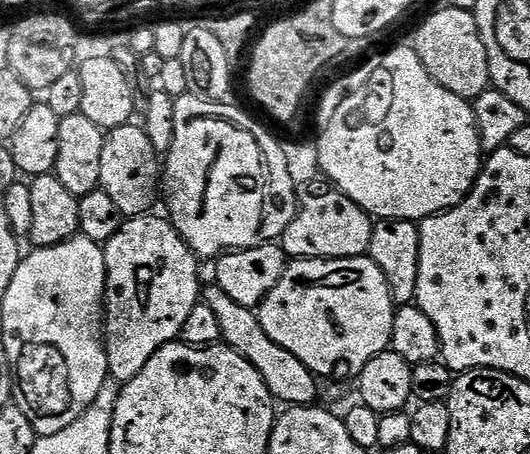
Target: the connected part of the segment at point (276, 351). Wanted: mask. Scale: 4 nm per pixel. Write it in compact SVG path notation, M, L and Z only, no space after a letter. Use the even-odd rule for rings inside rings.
M215 285L203 288L202 299L210 305L210 309L214 309L214 314L218 317L221 340L242 357L246 357L246 361L250 361L254 369L258 369L262 381L266 381L270 389L273 400L281 404L284 402L284 405L312 405L317 402L316 376L306 365L302 365L302 361L298 361L298 357L294 357L294 353L290 353L290 349L282 349L278 341L269 337L266 329L262 329L259 314L253 308L238 305L238 301L232 300Z

